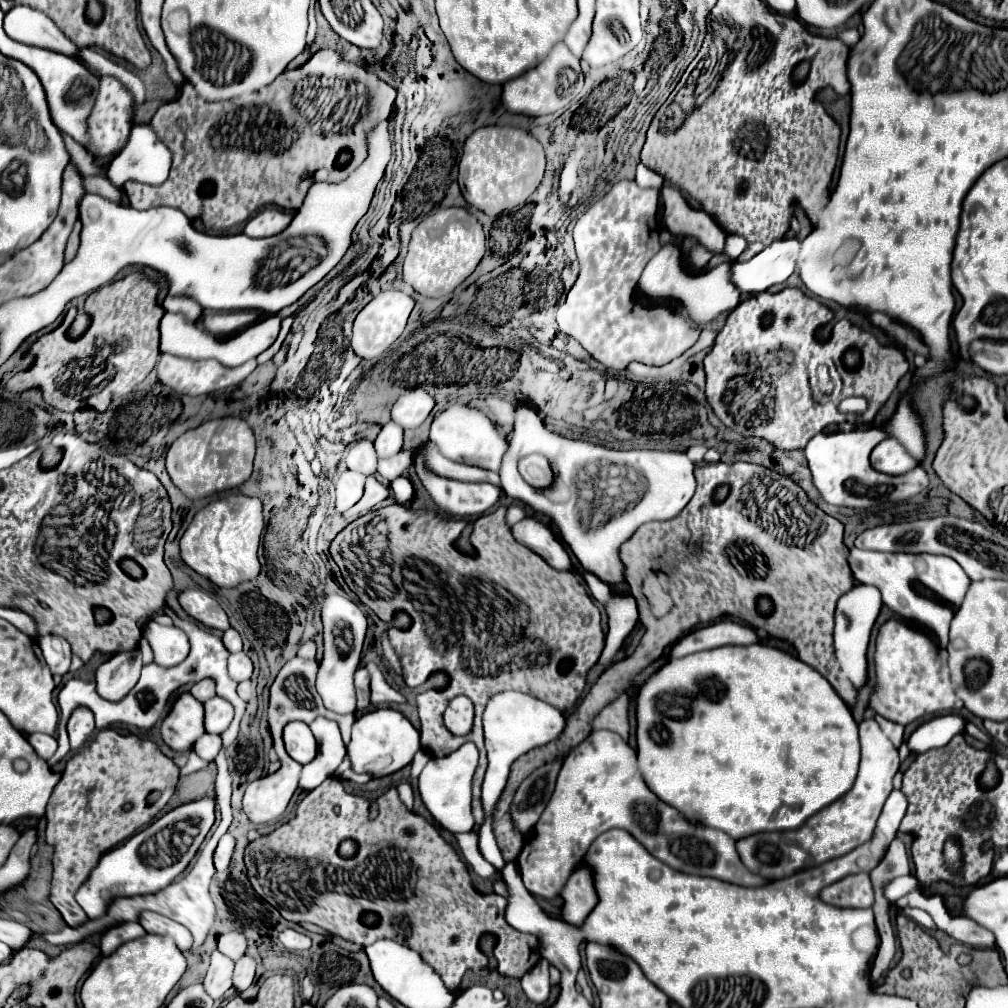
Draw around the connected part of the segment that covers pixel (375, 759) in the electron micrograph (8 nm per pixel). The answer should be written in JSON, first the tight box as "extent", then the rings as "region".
{"extent":[348,709,420,777],"region":[[[376,709],[362,715],[352,725],[348,759],[354,773],[370,773],[374,777],[384,777],[408,765],[418,749],[420,749],[420,733],[402,713],[394,709]]]}

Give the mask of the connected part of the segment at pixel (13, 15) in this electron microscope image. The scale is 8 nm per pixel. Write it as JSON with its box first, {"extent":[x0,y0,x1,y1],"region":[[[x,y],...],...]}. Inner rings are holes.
{"extent":[4,5,76,57],"region":[[[16,5],[6,13],[4,31],[20,43],[76,57],[76,45],[52,23],[52,19],[28,5]]]}

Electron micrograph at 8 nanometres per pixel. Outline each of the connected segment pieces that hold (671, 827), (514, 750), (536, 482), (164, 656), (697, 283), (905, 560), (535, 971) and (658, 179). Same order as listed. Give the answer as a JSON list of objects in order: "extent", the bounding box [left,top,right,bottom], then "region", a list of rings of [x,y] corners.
[{"extent":[518,731,768,899],"region":[[[592,731],[562,763],[562,769],[556,779],[554,793],[540,815],[538,823],[534,825],[534,837],[526,841],[520,857],[518,857],[518,869],[524,887],[544,899],[554,899],[560,895],[566,879],[572,875],[572,871],[580,865],[586,849],[590,843],[604,831],[608,829],[624,829],[632,833],[636,841],[640,841],[656,859],[662,863],[690,875],[704,875],[704,877],[714,877],[720,881],[728,881],[734,885],[744,885],[744,887],[758,887],[758,885],[768,885],[768,879],[760,879],[760,875],[752,875],[742,863],[734,847],[734,839],[726,835],[724,831],[704,827],[700,823],[692,823],[684,819],[680,811],[670,807],[668,803],[660,801],[644,783],[638,763],[636,763],[636,751],[620,739],[620,735],[612,731]]]},{"extent":[484,691,564,791],"region":[[[502,691],[494,695],[484,709],[484,729],[486,729],[486,751],[488,751],[488,771],[484,777],[484,791],[496,791],[496,785],[502,787],[502,775],[510,771],[510,759],[518,759],[534,747],[542,747],[564,731],[564,715],[552,705],[520,693],[520,691]]]},{"extent":[518,455,552,489],"region":[[[542,455],[522,457],[518,463],[518,471],[532,487],[544,489],[544,487],[552,485],[552,469]]]},{"extent":[144,621,190,667],"region":[[[156,621],[144,625],[144,637],[154,651],[154,663],[160,667],[174,667],[186,659],[190,651],[188,637],[178,627],[166,627]]]},{"extent":[640,243,740,329],"region":[[[666,243],[660,247],[660,251],[648,261],[648,265],[644,267],[644,273],[640,277],[640,289],[648,295],[648,297],[656,297],[656,299],[676,299],[680,301],[682,305],[686,307],[692,307],[692,309],[686,309],[688,317],[700,327],[704,329],[706,325],[710,325],[712,319],[716,319],[720,313],[732,309],[738,305],[738,299],[740,299],[740,293],[738,289],[730,283],[730,273],[728,273],[728,267],[730,263],[724,263],[720,265],[720,285],[714,285],[716,283],[716,277],[712,277],[714,273],[706,273],[706,275],[688,275],[684,269],[682,269],[682,263],[680,263],[680,257],[682,257],[682,249],[674,243]]]},{"extent":[848,547,970,609],"region":[[[852,547],[850,549],[850,557],[848,557],[852,575],[858,583],[866,583],[866,585],[876,585],[880,590],[883,604],[890,609],[898,609],[898,593],[908,591],[908,585],[918,581],[922,585],[926,585],[930,591],[934,591],[936,595],[940,595],[942,599],[946,599],[952,605],[960,605],[970,579],[968,575],[962,571],[962,567],[950,559],[950,557],[942,557],[942,555],[912,555],[912,553],[882,553],[882,551],[868,551],[868,549],[858,549]]]},{"extent":[522,961,550,1003],"region":[[[538,961],[524,977],[522,989],[534,1003],[544,1003],[550,995],[550,981],[548,981],[548,961]]]},{"extent":[634,165,664,189],"region":[[[638,165],[636,169],[636,179],[634,179],[642,189],[660,189],[662,183],[664,183],[664,177],[662,175],[656,175],[656,171],[648,169],[646,165]]]}]

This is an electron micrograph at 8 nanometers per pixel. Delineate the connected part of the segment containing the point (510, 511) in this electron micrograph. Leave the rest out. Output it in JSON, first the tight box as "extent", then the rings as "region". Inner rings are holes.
{"extent":[506,505,526,527],"region":[[[511,505],[507,508],[506,512],[506,522],[509,527],[512,527],[518,521],[521,521],[526,516],[525,511],[517,505]]]}

